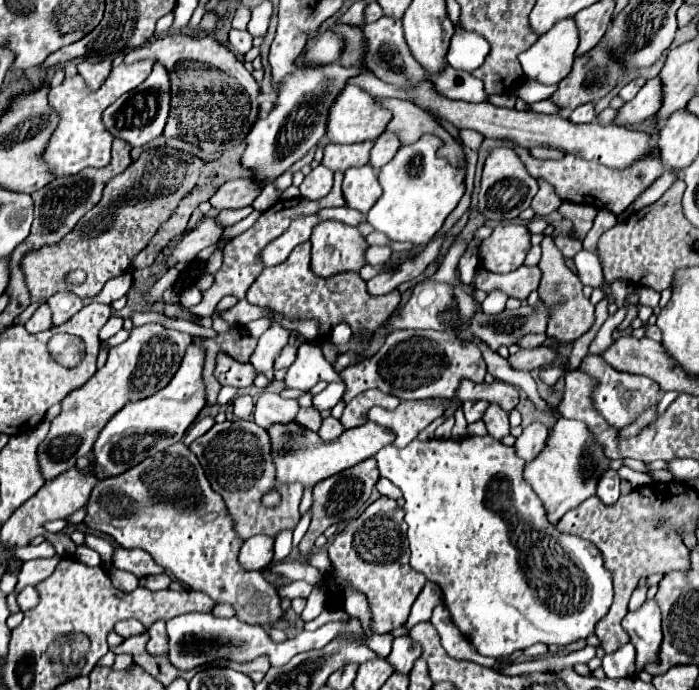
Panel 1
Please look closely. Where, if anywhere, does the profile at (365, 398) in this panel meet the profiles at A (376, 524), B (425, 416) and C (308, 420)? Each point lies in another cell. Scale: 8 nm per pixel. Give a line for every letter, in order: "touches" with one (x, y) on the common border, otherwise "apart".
A: apart
B: touches (382, 407)
C: apart

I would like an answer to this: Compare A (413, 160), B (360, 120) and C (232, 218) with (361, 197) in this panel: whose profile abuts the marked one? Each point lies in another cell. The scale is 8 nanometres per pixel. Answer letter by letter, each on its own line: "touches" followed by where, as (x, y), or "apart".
A: touches (379, 196)
B: apart
C: apart

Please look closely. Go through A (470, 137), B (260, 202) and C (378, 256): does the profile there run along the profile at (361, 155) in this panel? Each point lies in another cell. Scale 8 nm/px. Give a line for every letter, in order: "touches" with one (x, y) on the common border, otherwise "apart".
A: apart
B: apart
C: apart

